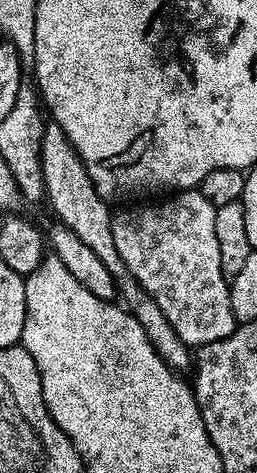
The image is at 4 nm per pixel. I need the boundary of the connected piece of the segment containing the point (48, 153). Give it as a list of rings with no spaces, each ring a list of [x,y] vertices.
[[[53,121],[47,124],[42,131],[42,140],[38,143],[38,163],[42,166],[42,187],[46,190],[46,199],[50,202],[51,209],[54,210],[53,218],[68,229],[72,229],[72,233],[76,233],[76,237],[80,237],[80,241],[84,241],[84,245],[88,245],[88,249],[92,249],[92,253],[96,253],[96,257],[104,261],[104,269],[112,273],[117,290],[120,292],[120,299],[122,295],[121,302],[125,304],[130,314],[136,317],[136,321],[140,321],[158,356],[173,371],[189,372],[192,367],[191,348],[179,337],[176,329],[172,329],[160,305],[156,305],[154,298],[134,280],[132,273],[120,259],[120,253],[116,253],[116,241],[112,241],[111,204],[102,199],[100,193],[96,193],[92,177],[88,177],[84,161],[76,153],[72,141],[68,141],[64,129],[60,129],[60,125]]]

